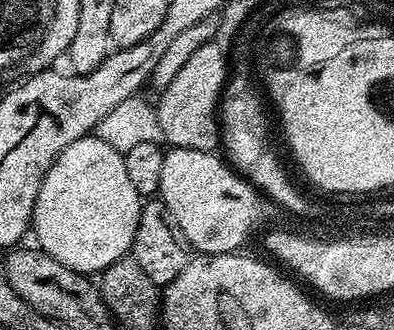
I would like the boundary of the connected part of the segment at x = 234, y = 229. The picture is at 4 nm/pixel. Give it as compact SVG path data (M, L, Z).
M173 148L166 152L164 171L160 174L158 196L172 210L184 238L188 238L195 253L215 256L225 252L238 252L241 244L250 236L250 227L258 220L259 193L235 172L221 155L204 150Z

